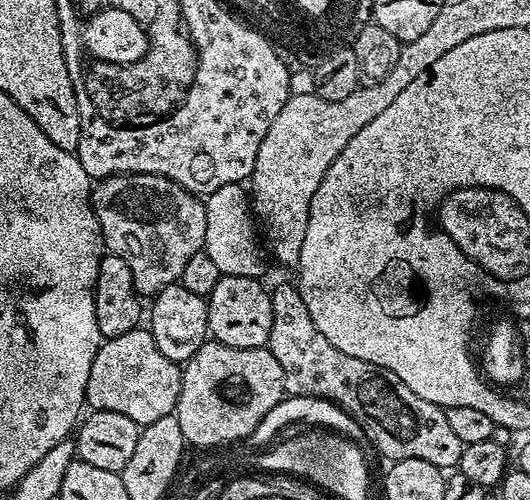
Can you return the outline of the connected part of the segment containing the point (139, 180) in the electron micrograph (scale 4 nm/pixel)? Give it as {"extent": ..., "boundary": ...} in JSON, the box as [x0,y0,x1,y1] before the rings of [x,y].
{"extent":[92,172,206,298],"boundary":[[[121,172],[118,176],[108,176],[99,181],[92,190],[92,209],[98,218],[104,247],[111,255],[123,258],[134,274],[134,286],[141,297],[152,298],[166,286],[177,283],[186,267],[186,262],[205,247],[206,210],[205,201],[190,190],[178,186],[165,176],[142,174],[141,172]]]}

